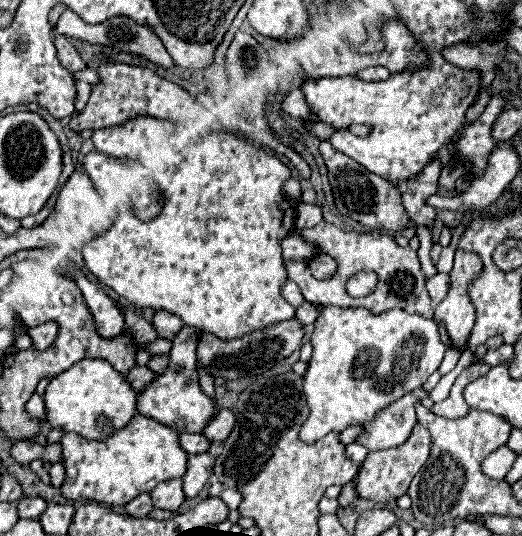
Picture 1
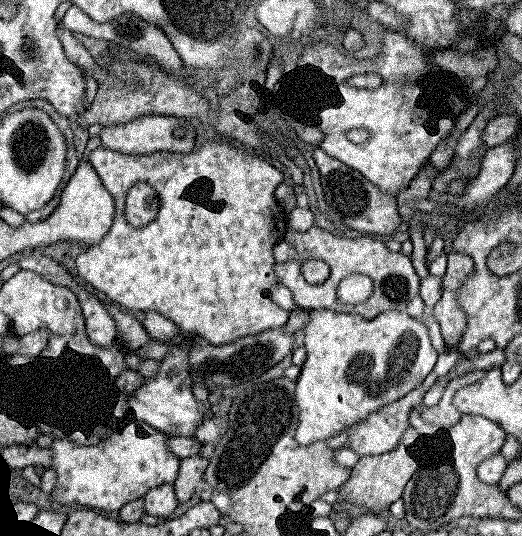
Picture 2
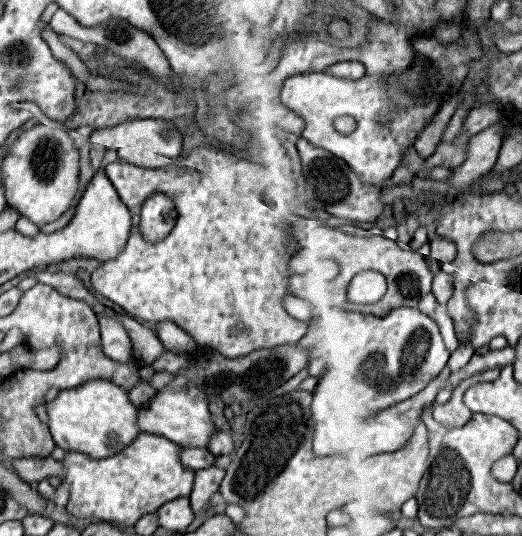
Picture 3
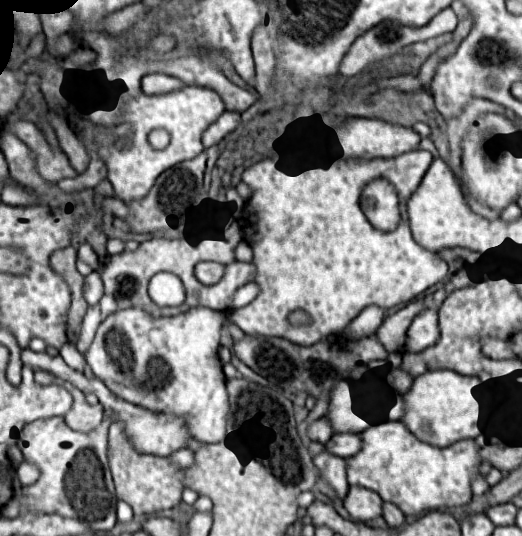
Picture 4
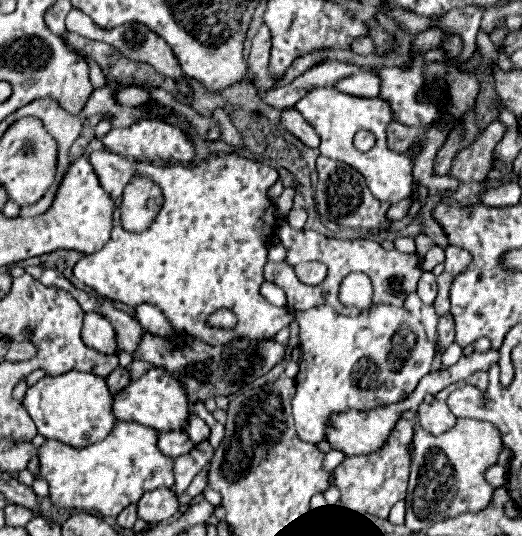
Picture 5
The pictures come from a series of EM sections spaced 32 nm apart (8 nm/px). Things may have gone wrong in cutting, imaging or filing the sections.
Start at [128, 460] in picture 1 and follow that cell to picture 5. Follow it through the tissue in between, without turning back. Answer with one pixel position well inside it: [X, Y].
[117, 471]

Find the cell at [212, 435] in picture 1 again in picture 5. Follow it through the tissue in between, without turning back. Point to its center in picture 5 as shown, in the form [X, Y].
[198, 429]

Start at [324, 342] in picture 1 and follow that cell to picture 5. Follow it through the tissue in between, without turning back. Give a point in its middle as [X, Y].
[365, 362]

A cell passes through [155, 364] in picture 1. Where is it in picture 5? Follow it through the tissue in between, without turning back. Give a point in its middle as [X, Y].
[137, 368]

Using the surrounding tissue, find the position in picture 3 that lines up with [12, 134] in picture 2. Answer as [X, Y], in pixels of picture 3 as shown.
[28, 147]

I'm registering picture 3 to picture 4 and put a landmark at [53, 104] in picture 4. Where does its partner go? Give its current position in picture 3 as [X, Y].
[452, 91]

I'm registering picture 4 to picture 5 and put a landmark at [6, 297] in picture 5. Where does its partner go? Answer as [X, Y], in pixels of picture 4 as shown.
[515, 297]

